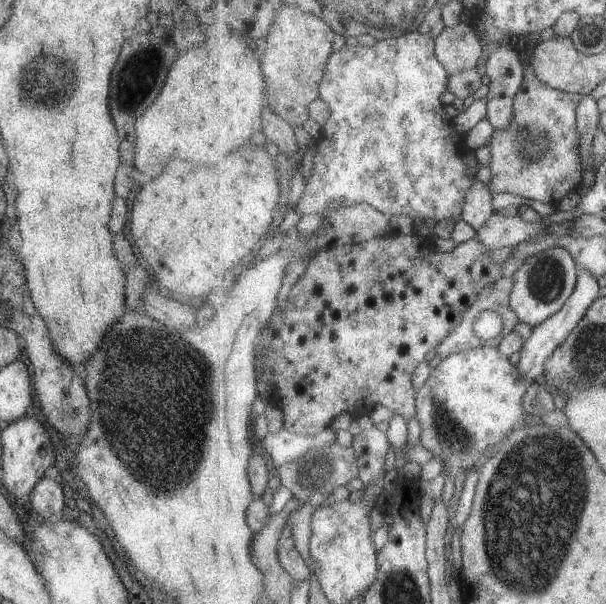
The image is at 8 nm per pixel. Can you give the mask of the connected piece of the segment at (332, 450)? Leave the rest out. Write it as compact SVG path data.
M335 442L323 448L308 450L292 463L279 467L277 474L281 479L281 484L289 489L299 501L313 503L319 507L331 498L331 492L337 486L347 487L351 481L359 479L360 468L353 446L344 447Z

